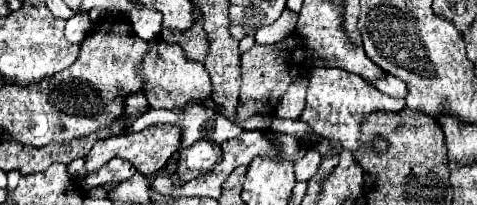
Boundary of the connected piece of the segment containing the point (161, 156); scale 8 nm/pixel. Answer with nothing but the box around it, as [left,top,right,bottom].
[86,124,180,176]

